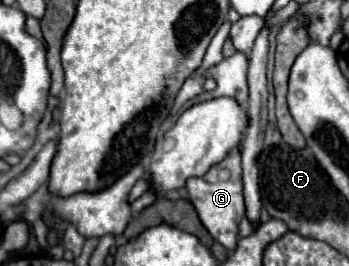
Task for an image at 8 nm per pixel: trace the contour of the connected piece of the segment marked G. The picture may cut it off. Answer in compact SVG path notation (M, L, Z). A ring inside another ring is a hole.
M233 150L227 154L227 158L213 166L205 176L203 184L197 186L195 182L187 182L189 198L203 222L203 226L209 230L209 234L223 244L227 250L237 248L239 240L239 222L245 216L245 204L243 204L243 182L241 182L241 154Z

